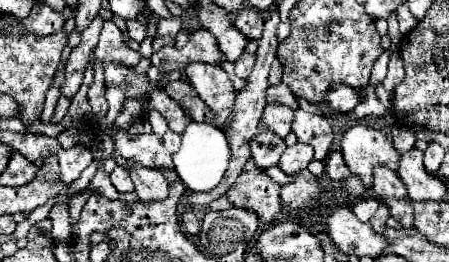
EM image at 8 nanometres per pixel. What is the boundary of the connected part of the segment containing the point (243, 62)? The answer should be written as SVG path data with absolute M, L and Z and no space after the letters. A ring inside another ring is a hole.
M242 54L236 62L234 62L234 72L236 72L236 76L238 78L248 78L248 74L250 74L250 70L252 70L252 66L254 66L254 54Z

